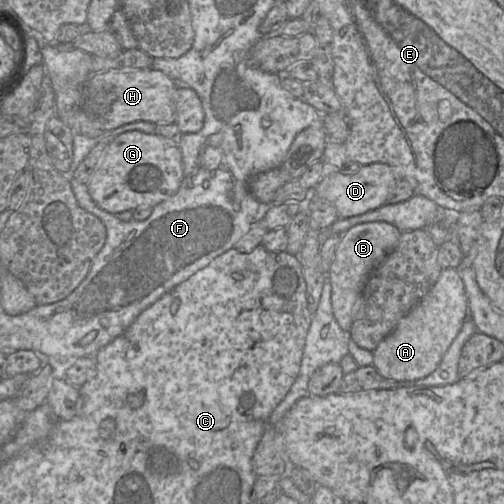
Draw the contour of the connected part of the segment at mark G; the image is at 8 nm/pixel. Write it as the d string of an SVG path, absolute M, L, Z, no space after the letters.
M128 131L105 148L88 181L93 202L111 214L153 208L178 191L183 179L182 154L178 145L156 134Z

